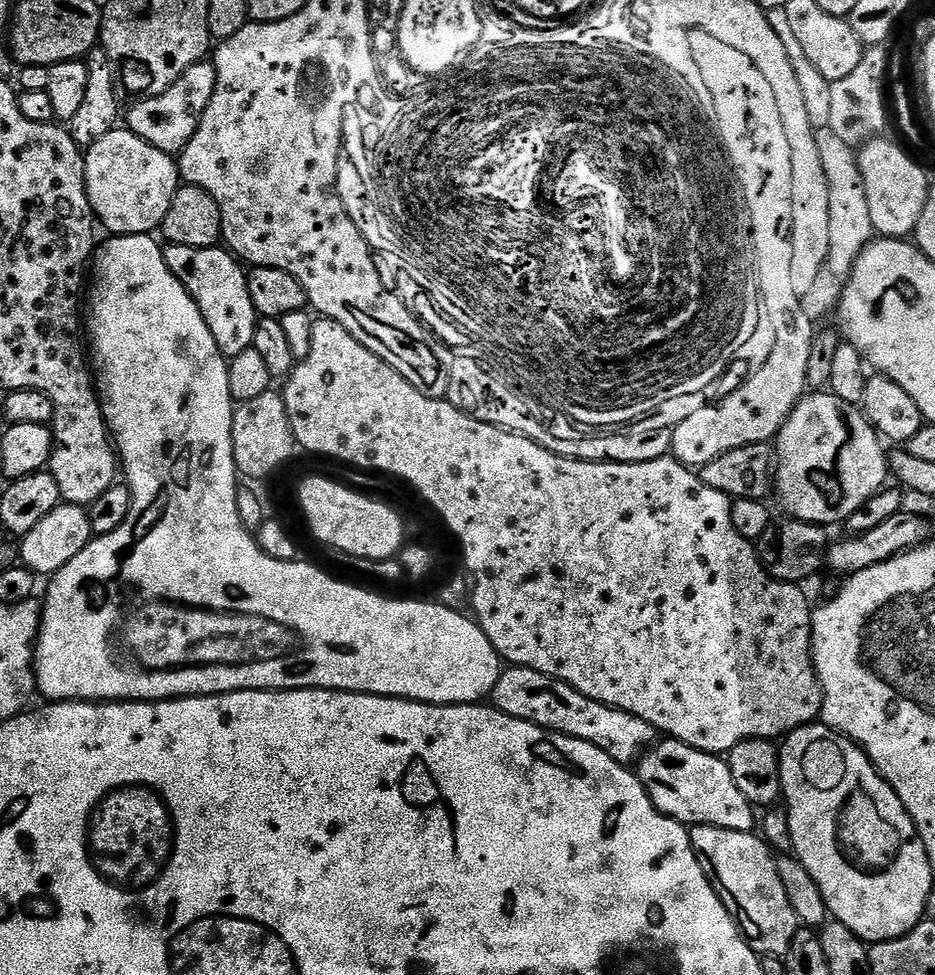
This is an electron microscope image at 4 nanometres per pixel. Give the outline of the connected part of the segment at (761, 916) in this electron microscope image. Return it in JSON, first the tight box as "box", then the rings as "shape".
{"box":[688,824,798,957],"shape":[[[713,824],[691,825],[688,837],[706,878],[712,884],[712,889],[718,894],[736,925],[740,927],[741,933],[747,937],[748,945],[758,954],[783,957],[794,938],[798,921],[794,914],[794,906],[790,906],[790,898],[786,898],[782,878],[778,878],[777,857],[772,848],[755,831],[726,830]]]}

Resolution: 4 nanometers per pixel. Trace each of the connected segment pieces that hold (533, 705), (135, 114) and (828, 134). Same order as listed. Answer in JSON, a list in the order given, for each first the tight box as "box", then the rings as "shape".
[{"box":[490,667,658,766],"shape":[[[505,667],[494,686],[490,704],[502,714],[510,714],[510,718],[525,720],[551,732],[590,742],[610,754],[614,762],[625,766],[635,765],[642,753],[658,740],[656,728],[650,726],[650,722],[626,710],[611,708],[594,698],[586,698],[586,694],[574,690],[566,682],[555,680],[553,676],[533,668]]]},{"box":[126,62,216,154],"shape":[[[210,62],[190,66],[190,70],[186,70],[186,74],[182,74],[182,78],[178,78],[178,82],[174,82],[174,86],[170,86],[170,90],[158,94],[158,98],[137,100],[131,105],[133,108],[129,112],[127,109],[126,127],[128,131],[138,134],[138,138],[150,142],[150,146],[154,146],[158,150],[169,154],[180,153],[190,142],[190,138],[194,138],[194,130],[198,130],[198,122],[202,118],[202,114],[206,114],[206,106],[210,106],[210,98],[214,96],[215,81],[216,68]]]},{"box":[816,128,874,282],"shape":[[[830,128],[818,129],[816,145],[818,158],[822,158],[822,170],[826,174],[830,194],[830,250],[824,263],[824,272],[832,275],[837,282],[847,280],[856,259],[874,238],[870,222],[870,206],[866,206],[866,186],[862,186],[862,174],[856,161],[855,147],[846,145]]]}]

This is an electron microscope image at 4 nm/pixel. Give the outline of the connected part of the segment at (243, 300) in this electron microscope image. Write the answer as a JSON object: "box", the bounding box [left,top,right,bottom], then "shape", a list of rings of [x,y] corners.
{"box":[163,243,258,358],"shape":[[[165,243],[163,250],[166,266],[178,278],[178,282],[186,286],[198,310],[202,310],[202,318],[206,326],[210,326],[210,334],[214,334],[218,350],[231,358],[251,348],[258,317],[254,302],[250,302],[248,272],[242,267],[241,261],[224,246],[195,248]]]}

